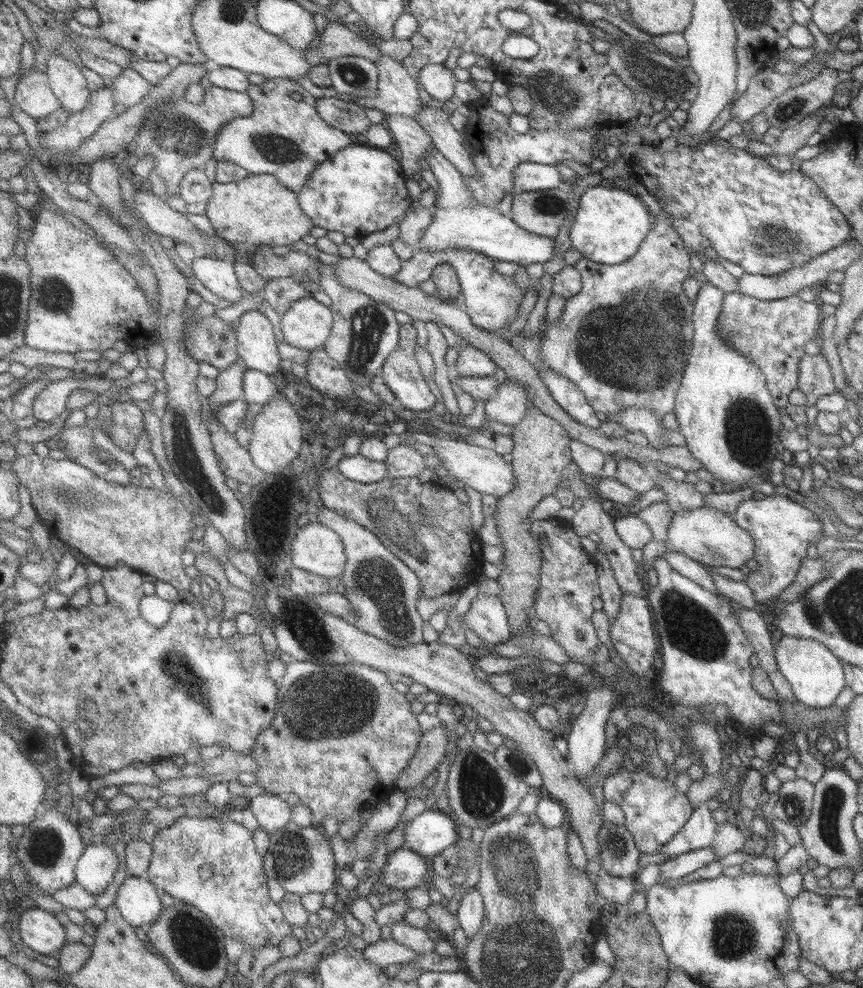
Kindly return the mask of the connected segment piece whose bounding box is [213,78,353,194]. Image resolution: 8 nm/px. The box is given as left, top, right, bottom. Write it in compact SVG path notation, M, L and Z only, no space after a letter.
M287 78L265 80L260 85L251 85L250 96L254 99L255 114L251 118L237 118L220 130L213 158L216 161L227 161L245 169L250 175L274 175L281 184L292 192L299 193L311 179L313 172L321 163L329 161L343 149L353 145L349 133L330 125L318 111L313 96L297 81Z

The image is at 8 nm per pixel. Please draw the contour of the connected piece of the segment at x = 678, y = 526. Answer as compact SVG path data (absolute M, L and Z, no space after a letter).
M703 505L693 510L672 513L672 519L667 529L666 542L651 540L640 548L642 550L642 566L637 567L637 572L644 574L643 572L647 568L651 568L656 556L671 551L681 553L706 568L720 566L739 569L747 560L753 558L753 547L754 544L749 533L745 532L745 529L739 528L731 520L730 515Z

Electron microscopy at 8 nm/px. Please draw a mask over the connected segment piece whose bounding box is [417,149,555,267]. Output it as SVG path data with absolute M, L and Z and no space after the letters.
M433 149L425 154L425 160L431 172L439 182L439 202L437 202L433 223L427 228L424 238L417 246L420 250L443 252L445 250L468 250L480 252L497 262L513 262L521 267L535 262L547 262L555 247L552 238L535 236L513 224L509 215L498 212L498 204L483 206L477 204L463 174L451 162L445 159L439 150Z

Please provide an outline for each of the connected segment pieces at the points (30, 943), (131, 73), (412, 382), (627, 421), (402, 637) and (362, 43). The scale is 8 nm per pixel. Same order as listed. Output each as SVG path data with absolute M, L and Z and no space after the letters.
M38 906L22 914L20 936L29 948L45 955L56 955L67 943L65 926Z
M128 67L121 75L111 81L116 104L122 104L126 108L135 106L153 88L153 84L150 84L141 73Z
M409 324L400 325L400 343L385 361L380 374L392 389L397 403L415 412L431 413L437 396L433 395L427 380L420 372L415 358L415 333Z
M626 408L617 414L607 415L606 420L617 422L629 433L641 432L651 449L665 448L665 444L661 442L661 433L667 430L663 427L660 418L649 409Z
M326 508L319 512L318 522L338 532L344 541L347 563L341 582L355 611L357 627L399 648L424 644L425 622L417 610L417 602L423 594L417 573L393 554L376 533L356 520Z
M331 18L320 37L316 51L307 50L306 59L313 67L323 60L333 60L345 55L361 56L374 63L380 60L380 47L368 43L359 33L351 32L338 19Z

